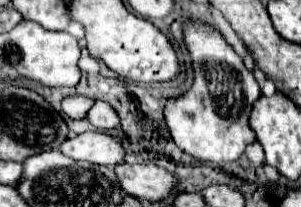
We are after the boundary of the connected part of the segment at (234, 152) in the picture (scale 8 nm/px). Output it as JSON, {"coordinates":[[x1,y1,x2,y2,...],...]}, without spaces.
{"coordinates":[[198,22,184,24,184,40,192,56,194,86,184,96,166,102,164,116,172,140,180,150,202,162,234,162,256,140,248,118,252,104,262,96,258,82,232,46,212,28]]}

